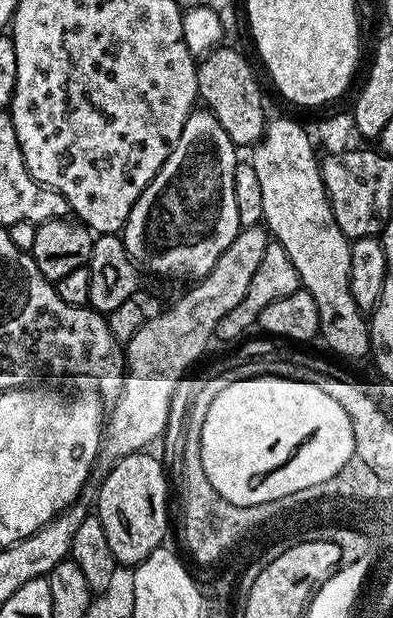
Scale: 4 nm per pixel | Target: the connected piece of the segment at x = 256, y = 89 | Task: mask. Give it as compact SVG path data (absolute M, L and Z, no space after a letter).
M227 48L214 49L209 56L198 62L199 101L221 123L221 127L225 127L225 135L233 139L235 146L254 147L262 141L269 120L269 113L263 110L263 89L246 55Z

